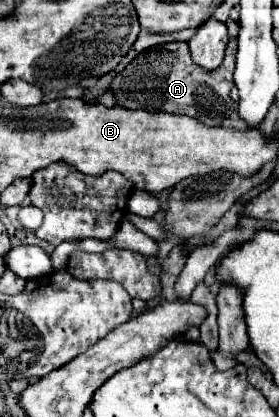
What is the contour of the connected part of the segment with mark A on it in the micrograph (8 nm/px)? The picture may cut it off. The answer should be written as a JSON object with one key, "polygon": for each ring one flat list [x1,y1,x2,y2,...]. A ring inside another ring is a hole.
{"polygon":[[231,38,227,44,227,56,223,64,209,72,203,70,201,66,195,66,195,62,189,56,189,46,187,42,169,42,169,44,159,44,153,48,143,50,133,62,125,66,125,70,115,76,109,92,115,94,119,106,131,108,131,110,147,110,147,112,167,112,167,114,181,114,181,116,191,116,197,118,205,126,223,126,225,120,233,112,233,100,229,98,233,84,233,68,235,68,235,50,237,50,237,38]]}

